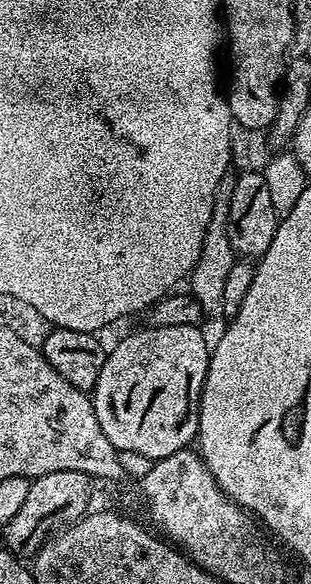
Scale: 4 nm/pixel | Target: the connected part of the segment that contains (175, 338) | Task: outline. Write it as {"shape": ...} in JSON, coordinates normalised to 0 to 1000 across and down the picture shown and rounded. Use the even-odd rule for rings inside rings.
{"shape":[[[627,557],[460,562],[347,598],[347,613],[328,622],[315,656],[289,668],[289,678],[302,711],[315,711],[315,731],[328,731],[328,745],[354,752],[370,769],[444,772],[444,779],[469,779],[498,793],[576,769],[608,767],[633,753],[643,678],[662,656],[675,584],[656,579],[653,562]]]}

